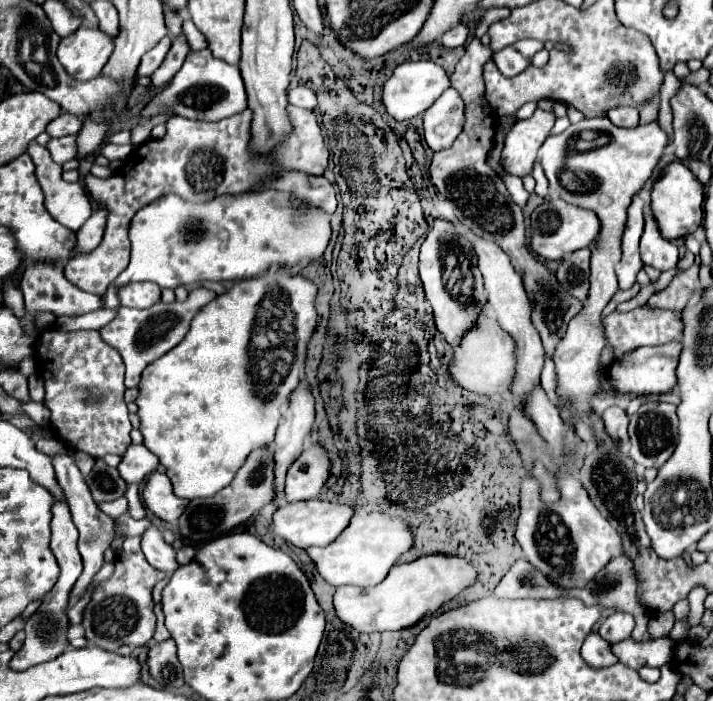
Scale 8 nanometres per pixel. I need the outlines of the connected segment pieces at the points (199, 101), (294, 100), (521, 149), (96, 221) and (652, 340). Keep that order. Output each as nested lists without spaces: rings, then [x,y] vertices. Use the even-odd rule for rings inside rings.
[[[207,48],[199,52],[191,50],[181,70],[175,74],[171,84],[167,84],[167,88],[161,90],[157,98],[177,116],[185,116],[189,120],[209,120],[209,122],[223,120],[247,108],[247,92],[243,88],[243,78],[239,68],[213,58],[213,54]],[[185,98],[191,98],[191,104]]]
[[[295,88],[289,92],[289,104],[293,106],[299,106],[299,108],[307,108],[307,110],[313,110],[317,106],[317,98],[315,94],[309,90],[309,88]]]
[[[537,108],[531,118],[517,120],[515,130],[511,130],[509,136],[505,138],[505,152],[501,158],[501,166],[515,176],[531,174],[533,164],[537,160],[537,150],[549,136],[553,124],[555,114],[545,112],[541,108]]]
[[[100,206],[77,231],[77,246],[75,246],[75,252],[77,252],[77,254],[89,253],[100,244],[106,225],[107,215],[107,210]]]
[[[635,308],[631,312],[619,314],[613,312],[605,322],[605,338],[613,346],[615,356],[623,356],[629,350],[635,350],[639,346],[657,346],[657,344],[667,344],[671,340],[679,340],[683,334],[683,324],[677,318],[673,310],[649,310],[649,308]]]

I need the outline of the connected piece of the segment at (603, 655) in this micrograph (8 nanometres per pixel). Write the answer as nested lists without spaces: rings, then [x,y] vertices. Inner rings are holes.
[[[599,634],[587,636],[581,648],[581,656],[585,658],[587,664],[593,664],[595,668],[607,668],[617,664],[617,656],[611,652],[611,646]]]

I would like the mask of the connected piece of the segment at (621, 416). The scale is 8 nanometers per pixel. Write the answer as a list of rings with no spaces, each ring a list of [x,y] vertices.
[[[609,406],[603,412],[603,420],[605,420],[605,430],[609,432],[611,438],[615,438],[619,444],[627,444],[627,424],[629,424],[629,416],[621,406]]]

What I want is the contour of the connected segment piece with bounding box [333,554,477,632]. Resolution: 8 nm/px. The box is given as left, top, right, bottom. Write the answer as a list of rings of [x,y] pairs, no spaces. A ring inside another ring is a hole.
[[[441,554],[421,556],[407,564],[395,564],[387,578],[373,588],[339,586],[333,596],[337,618],[357,632],[403,630],[417,624],[423,616],[431,616],[443,602],[455,598],[463,588],[475,582],[475,570],[461,558]]]

